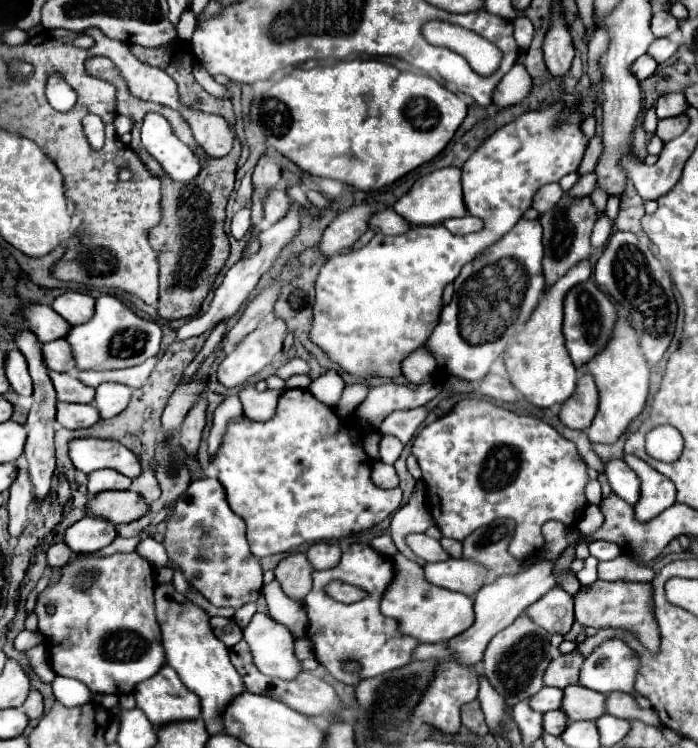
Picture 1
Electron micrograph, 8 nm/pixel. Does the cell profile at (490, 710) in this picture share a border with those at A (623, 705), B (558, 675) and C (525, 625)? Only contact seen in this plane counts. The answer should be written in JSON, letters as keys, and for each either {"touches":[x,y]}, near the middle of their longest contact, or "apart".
{"A":"apart","B":"apart","C":{"touches":[497,692]}}

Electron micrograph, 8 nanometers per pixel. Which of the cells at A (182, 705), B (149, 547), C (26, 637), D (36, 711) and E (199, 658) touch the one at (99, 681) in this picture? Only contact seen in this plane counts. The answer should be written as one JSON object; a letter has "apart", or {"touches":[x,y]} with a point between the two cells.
{"A":{"touches":[148,677]},"B":{"touches":[145,559]},"C":{"touches":[43,633]},"D":"apart","E":{"touches":[159,625]}}

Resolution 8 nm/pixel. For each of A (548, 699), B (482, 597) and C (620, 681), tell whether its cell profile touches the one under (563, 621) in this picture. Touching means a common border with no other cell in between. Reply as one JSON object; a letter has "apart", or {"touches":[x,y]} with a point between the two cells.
{"A":"apart","B":{"touches":[546,594]},"C":"apart"}

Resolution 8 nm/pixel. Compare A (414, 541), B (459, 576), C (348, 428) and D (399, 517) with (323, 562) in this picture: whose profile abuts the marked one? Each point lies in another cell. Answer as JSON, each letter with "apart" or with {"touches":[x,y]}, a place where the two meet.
{"A":"apart","B":"apart","C":{"touches":[321,541]},"D":"apart"}

